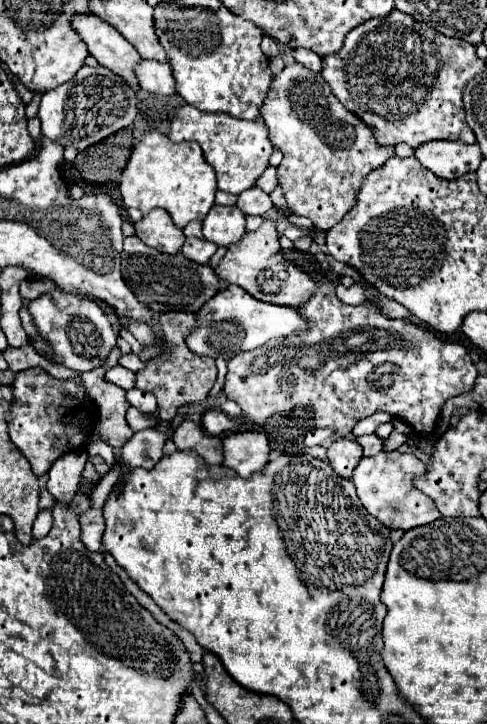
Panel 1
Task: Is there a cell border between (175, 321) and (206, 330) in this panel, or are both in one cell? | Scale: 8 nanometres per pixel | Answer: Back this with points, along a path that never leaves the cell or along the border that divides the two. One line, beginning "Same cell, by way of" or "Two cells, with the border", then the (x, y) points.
Two cells, with the border (196, 313), (198, 319), (196, 329), (186, 337), (188, 348), (191, 348), (196, 354), (199, 354), (200, 356), (211, 356), (215, 359)

